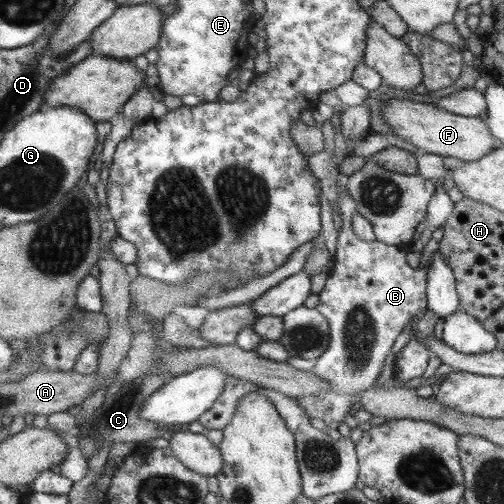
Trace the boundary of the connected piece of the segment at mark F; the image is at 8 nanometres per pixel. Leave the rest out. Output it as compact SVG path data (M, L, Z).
M393 98L386 100L379 110L381 110L381 120L391 127L395 136L403 138L425 153L471 162L479 160L484 154L490 153L499 145L494 140L489 127L479 117L464 117L441 110L437 106L431 106L430 103Z

